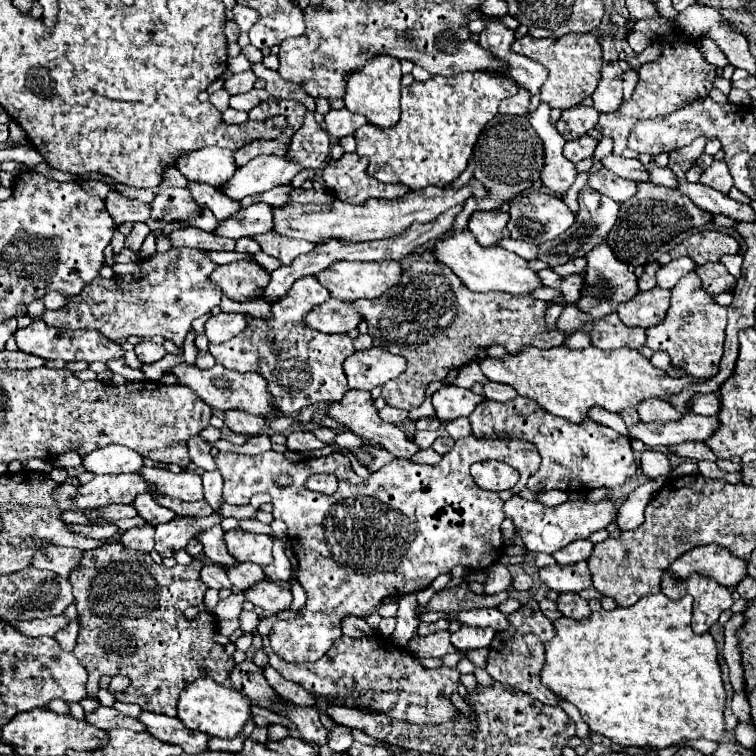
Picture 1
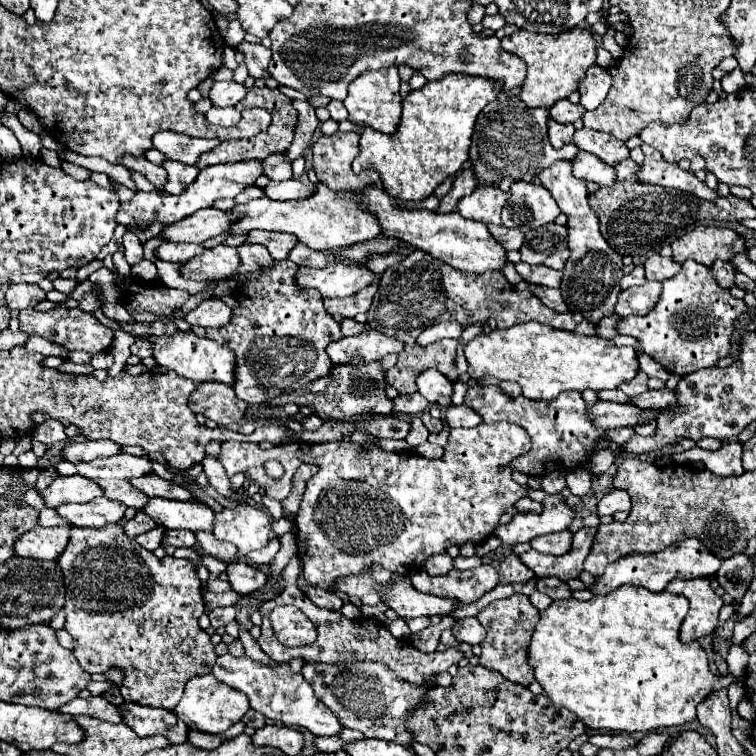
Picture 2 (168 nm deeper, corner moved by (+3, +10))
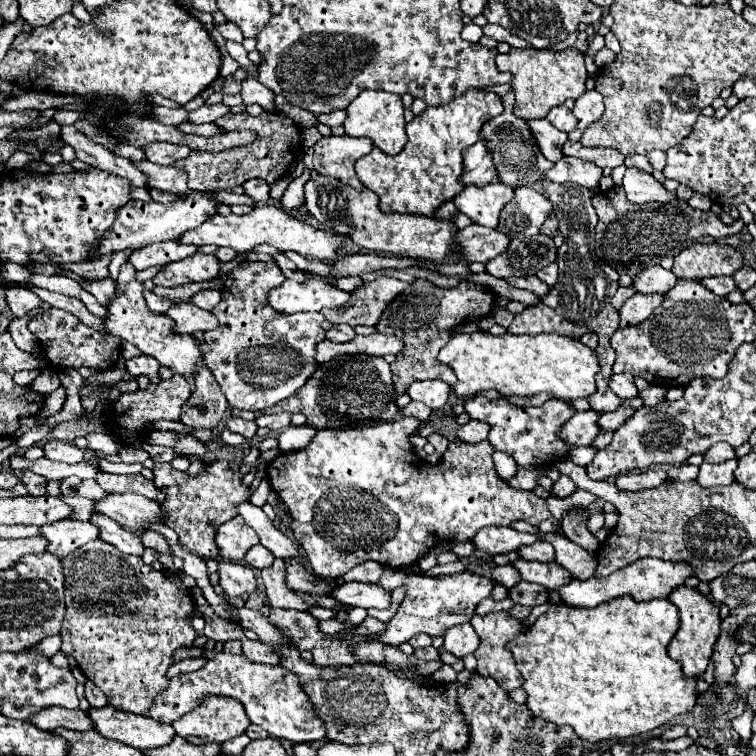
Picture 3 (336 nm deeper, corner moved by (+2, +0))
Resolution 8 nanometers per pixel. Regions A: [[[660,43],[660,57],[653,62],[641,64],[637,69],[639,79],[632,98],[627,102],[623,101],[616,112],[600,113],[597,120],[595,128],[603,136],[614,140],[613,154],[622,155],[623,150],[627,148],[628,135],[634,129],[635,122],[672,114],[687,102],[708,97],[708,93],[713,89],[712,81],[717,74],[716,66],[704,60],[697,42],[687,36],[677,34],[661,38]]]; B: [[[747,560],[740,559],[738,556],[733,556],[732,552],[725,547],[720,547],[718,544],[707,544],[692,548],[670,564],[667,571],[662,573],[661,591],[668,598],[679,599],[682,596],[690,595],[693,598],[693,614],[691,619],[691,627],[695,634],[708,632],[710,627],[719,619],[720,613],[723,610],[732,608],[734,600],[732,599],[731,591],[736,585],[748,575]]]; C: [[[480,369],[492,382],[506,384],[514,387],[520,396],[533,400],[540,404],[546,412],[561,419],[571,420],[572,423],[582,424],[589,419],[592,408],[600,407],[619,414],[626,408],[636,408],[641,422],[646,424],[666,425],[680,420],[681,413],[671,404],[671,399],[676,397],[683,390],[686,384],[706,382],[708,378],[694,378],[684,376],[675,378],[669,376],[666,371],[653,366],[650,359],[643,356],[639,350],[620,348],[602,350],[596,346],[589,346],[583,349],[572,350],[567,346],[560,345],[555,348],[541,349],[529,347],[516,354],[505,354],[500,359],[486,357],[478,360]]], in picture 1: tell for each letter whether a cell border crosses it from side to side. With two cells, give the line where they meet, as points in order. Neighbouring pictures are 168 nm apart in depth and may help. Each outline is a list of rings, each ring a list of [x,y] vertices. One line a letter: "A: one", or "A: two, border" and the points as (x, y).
A: one
B: two, border (668, 570), (682, 579), (693, 572), (707, 575), (721, 586), (728, 587), (731, 590)
C: two, border (669, 402), (666, 399), (652, 397), (644, 399), (635, 407)

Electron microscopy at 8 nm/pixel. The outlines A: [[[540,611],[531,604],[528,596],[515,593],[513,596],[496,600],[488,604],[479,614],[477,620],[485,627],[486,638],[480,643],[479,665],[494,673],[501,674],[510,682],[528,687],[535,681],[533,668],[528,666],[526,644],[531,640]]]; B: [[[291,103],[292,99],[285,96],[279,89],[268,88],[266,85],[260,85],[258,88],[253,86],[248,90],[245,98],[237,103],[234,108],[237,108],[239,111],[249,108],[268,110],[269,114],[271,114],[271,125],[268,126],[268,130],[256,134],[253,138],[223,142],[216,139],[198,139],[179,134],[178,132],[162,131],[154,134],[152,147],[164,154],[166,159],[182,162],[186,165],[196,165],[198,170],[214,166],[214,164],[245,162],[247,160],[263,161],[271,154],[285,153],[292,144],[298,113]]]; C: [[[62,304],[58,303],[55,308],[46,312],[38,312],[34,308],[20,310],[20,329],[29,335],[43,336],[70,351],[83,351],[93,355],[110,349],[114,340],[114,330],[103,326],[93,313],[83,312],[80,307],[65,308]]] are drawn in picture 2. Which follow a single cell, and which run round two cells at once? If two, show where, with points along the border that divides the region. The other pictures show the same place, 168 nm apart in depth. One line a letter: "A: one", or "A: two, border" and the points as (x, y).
A: one
B: two, border (220, 143), (202, 152), (196, 159), (196, 164)
C: one

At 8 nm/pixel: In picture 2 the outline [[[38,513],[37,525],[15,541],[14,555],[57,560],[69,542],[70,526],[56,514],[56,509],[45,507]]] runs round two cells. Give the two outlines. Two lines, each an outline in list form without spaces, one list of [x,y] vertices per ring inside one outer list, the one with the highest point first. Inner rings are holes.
[[[43,508],[41,512],[38,512],[37,525],[43,527],[53,527],[64,525],[64,521],[59,515],[56,514],[56,509],[53,508]]]
[[[34,526],[13,545],[14,555],[39,560],[57,560],[69,542],[70,526]]]

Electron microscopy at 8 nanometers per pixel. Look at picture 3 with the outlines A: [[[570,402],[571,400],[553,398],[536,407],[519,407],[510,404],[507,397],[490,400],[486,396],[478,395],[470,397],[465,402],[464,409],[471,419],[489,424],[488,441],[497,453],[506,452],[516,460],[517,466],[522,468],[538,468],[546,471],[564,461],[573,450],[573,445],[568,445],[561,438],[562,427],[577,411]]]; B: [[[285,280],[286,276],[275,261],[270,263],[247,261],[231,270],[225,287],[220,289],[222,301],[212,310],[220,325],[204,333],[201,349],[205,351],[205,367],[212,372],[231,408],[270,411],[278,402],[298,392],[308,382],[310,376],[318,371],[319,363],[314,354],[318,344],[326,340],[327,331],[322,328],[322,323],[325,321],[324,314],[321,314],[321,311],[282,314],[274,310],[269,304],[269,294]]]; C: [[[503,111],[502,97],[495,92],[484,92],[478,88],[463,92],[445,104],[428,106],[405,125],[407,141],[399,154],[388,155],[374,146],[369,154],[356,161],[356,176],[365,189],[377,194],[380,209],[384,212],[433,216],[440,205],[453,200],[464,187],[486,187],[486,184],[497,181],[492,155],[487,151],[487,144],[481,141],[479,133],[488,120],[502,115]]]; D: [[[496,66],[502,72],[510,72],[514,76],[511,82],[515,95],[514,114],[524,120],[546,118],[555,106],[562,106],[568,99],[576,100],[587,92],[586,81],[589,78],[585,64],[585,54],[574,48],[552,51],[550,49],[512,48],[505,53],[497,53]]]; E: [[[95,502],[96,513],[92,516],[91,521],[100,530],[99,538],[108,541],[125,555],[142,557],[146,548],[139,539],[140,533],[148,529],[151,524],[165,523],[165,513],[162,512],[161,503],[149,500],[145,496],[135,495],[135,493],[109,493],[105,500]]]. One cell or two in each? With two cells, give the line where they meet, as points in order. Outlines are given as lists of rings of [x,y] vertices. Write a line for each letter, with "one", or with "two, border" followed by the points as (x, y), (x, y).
A: one
B: one
C: two, border (480, 141), (476, 141), (463, 153), (462, 170), (458, 180), (464, 186)
D: one
E: two, border (96, 513), (103, 513), (125, 528), (139, 534)

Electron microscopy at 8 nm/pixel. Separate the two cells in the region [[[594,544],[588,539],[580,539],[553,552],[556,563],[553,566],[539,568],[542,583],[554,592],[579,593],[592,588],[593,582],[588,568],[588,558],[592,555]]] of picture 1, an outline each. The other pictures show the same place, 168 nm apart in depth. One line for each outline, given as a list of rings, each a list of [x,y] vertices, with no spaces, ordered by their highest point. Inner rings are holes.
[[[580,539],[572,542],[561,548],[558,552],[553,552],[556,563],[559,565],[572,565],[578,562],[588,561],[588,558],[592,555],[594,544],[588,539]]]
[[[587,561],[572,565],[559,565],[539,568],[542,583],[554,592],[579,593],[581,590],[592,588],[593,582]]]

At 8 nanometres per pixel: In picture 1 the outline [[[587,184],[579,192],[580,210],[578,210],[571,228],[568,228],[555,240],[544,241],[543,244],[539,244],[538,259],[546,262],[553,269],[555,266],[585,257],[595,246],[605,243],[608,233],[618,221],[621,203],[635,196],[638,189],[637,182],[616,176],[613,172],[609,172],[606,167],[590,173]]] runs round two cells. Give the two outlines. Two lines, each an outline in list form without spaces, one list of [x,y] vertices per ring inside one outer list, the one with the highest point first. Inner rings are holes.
[[[606,167],[590,173],[587,184],[592,187],[593,191],[605,194],[617,203],[629,200],[632,196],[635,196],[638,189],[637,182],[616,176],[613,172],[609,172]]]
[[[589,185],[584,186],[579,194],[578,202],[580,210],[578,210],[575,222],[571,228],[568,228],[567,231],[564,231],[555,240],[544,241],[543,244],[539,244],[538,259],[546,262],[553,269],[555,266],[585,257],[595,246],[605,243],[608,233],[610,233],[610,230],[612,230],[614,224],[618,221],[621,203],[608,198],[605,194],[593,191]]]

